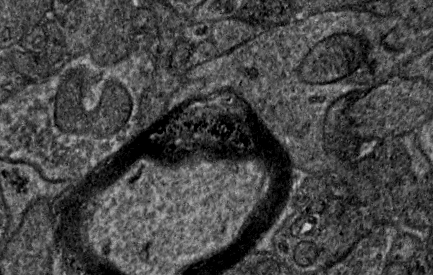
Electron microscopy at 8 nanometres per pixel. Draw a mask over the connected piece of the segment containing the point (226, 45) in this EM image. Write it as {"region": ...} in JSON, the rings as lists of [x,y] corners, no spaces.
{"region":[[[238,17],[213,21],[210,40],[218,53],[226,53],[255,37],[261,29],[259,25]]]}

